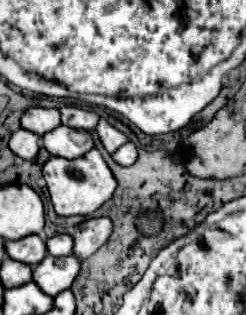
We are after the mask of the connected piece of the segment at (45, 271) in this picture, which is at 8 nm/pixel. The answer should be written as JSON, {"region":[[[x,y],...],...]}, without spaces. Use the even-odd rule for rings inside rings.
{"region":[[[46,254],[40,264],[32,268],[32,282],[48,296],[56,296],[72,286],[72,280],[80,272],[80,262],[74,256],[54,258]]]}

